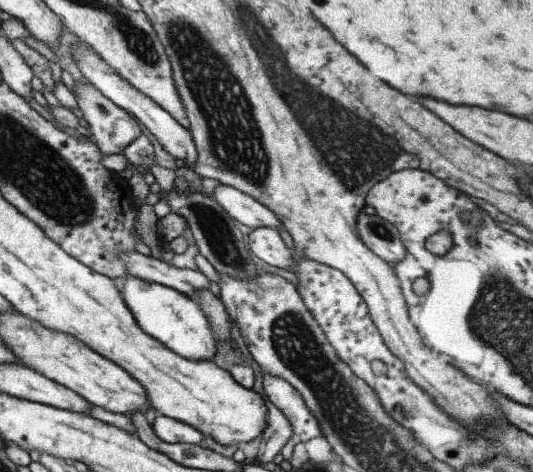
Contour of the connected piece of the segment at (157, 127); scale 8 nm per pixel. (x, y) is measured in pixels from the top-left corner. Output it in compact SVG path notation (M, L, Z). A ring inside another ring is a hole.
M76 43L76 45L72 47L72 55L76 57L76 65L78 65L80 73L84 75L84 79L86 79L92 87L96 87L104 97L108 97L112 103L116 103L118 107L122 107L124 111L128 111L130 117L134 117L134 119L142 125L142 129L144 129L146 135L154 135L154 139L162 145L162 149L164 149L168 155L172 155L174 159L184 161L184 167L186 167L186 169L190 169L190 167L196 163L198 153L196 153L196 145L194 145L194 141L192 141L190 131L188 131L186 127L178 125L178 123L170 117L170 113L166 113L162 107L158 107L150 97L146 97L146 95L142 95L140 91L136 91L136 89L134 89L128 81L124 81L110 65L106 65L100 55L94 55L94 51L88 51L88 49L84 49L84 47L78 47L78 43Z

